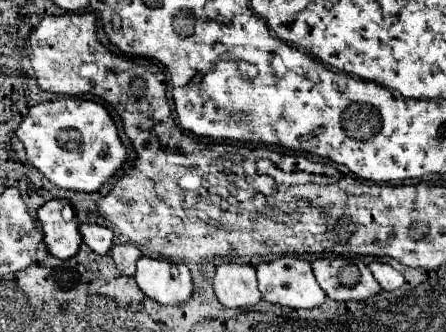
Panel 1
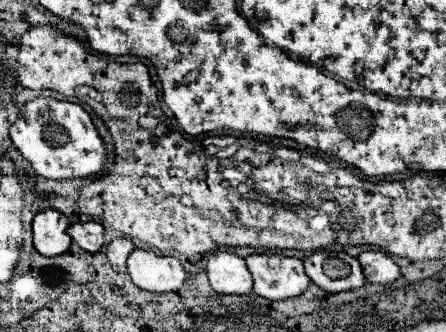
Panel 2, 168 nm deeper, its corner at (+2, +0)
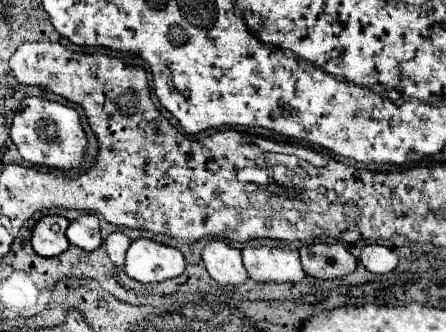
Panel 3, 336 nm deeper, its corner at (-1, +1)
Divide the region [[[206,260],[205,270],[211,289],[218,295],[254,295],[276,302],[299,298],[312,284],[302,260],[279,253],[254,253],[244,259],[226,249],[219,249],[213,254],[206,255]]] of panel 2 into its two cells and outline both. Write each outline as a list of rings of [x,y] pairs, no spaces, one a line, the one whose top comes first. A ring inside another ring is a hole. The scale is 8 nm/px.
[[[219,249],[206,255],[206,260],[205,270],[213,292],[218,295],[252,295],[254,280],[244,258]]]
[[[272,252],[261,255],[254,253],[246,257],[245,261],[254,280],[252,292],[254,296],[260,296],[274,302],[295,299],[301,297],[312,284],[306,273],[304,262],[296,257]]]

